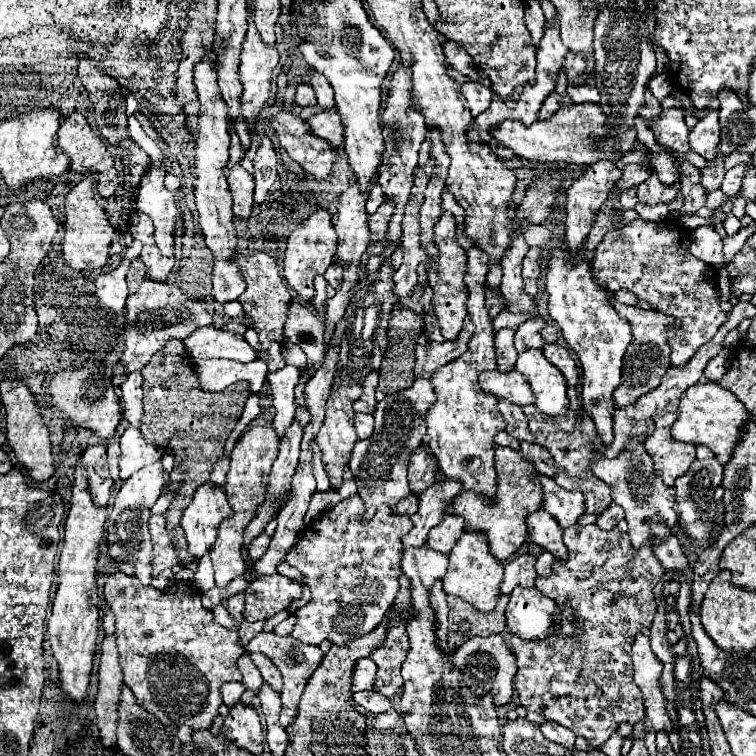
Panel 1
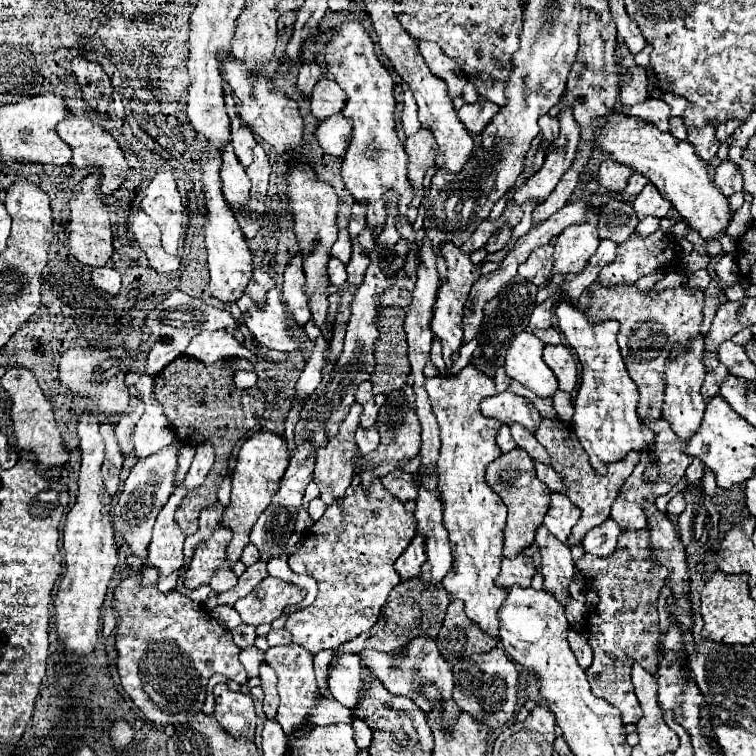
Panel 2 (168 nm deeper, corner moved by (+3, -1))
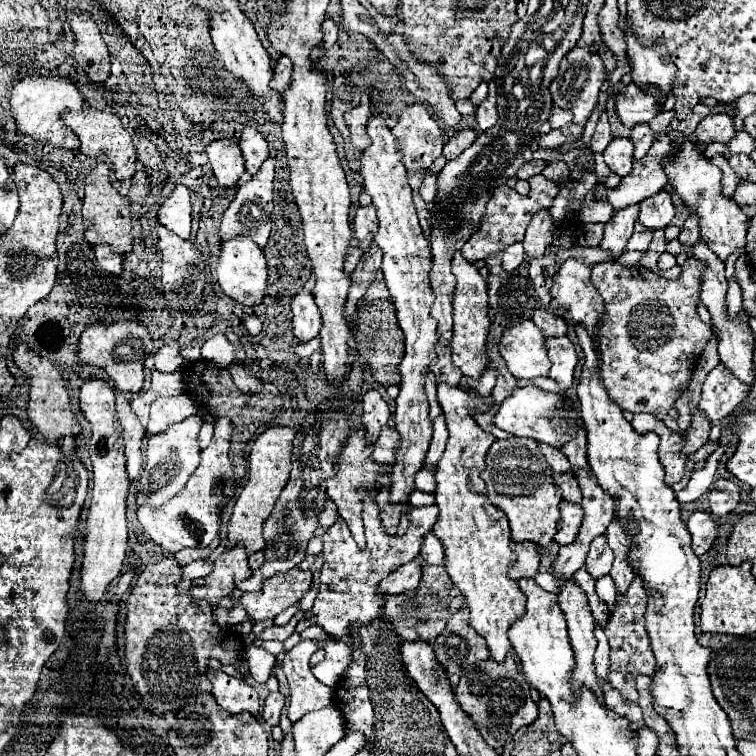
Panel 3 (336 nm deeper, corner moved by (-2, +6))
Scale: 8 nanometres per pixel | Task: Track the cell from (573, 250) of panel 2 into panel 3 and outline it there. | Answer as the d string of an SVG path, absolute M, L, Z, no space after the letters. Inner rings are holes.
M574 257L566 259L554 275L550 293L552 305L566 305L568 309L562 319L572 325L584 323L596 341L596 313L604 313L604 301L600 301L600 295L590 283L590 271L592 267L584 261Z

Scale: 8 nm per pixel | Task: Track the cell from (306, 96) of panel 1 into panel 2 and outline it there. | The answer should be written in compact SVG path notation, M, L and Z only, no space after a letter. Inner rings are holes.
M313 60L313 62L303 62L301 68L299 68L299 80L297 80L297 88L303 92L303 94L311 94L313 86L317 84L321 76L321 66Z

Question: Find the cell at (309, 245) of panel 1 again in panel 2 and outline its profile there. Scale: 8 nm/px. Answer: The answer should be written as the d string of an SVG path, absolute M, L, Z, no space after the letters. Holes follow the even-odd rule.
M293 256L291 264L287 266L283 274L283 302L287 304L293 320L297 326L305 326L311 320L307 296L303 292L305 286L305 274L303 274L303 256Z

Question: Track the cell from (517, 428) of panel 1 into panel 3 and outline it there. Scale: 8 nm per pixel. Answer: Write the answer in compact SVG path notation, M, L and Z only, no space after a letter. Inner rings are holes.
M538 443L538 449L542 451L542 455L546 457L546 461L550 463L550 467L552 467L554 471L564 473L564 471L570 471L570 469L572 469L570 461L566 459L566 455L564 455L560 449L550 447L550 445L546 445L546 443Z

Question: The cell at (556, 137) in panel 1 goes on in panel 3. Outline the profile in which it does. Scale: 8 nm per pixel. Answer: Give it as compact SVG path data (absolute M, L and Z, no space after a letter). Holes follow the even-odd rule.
M666 129L666 135L674 143L674 153L664 157L662 161L664 173L668 175L668 187L684 201L690 213L698 215L698 227L700 227L702 239L722 261L726 261L726 257L736 247L744 247L746 231L748 231L748 217L744 215L744 211L738 207L738 203L732 197L726 197L722 193L720 169L716 169L716 165L712 165L710 159L706 159L696 149L696 145L688 137L684 137L680 131Z

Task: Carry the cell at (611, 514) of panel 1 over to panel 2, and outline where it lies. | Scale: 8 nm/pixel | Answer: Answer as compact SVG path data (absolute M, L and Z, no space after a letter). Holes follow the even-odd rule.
M609 518L601 526L597 526L597 528L593 528L593 530L587 532L587 536L583 540L583 550L587 554L605 558L605 556L609 556L611 550L615 552L619 532L621 532L621 528Z

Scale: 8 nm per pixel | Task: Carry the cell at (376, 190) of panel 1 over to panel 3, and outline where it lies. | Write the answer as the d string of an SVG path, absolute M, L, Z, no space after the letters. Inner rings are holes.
M372 205L358 207L354 223L352 223L354 237L360 241L360 249L366 249L372 243L372 237L376 233L376 211Z

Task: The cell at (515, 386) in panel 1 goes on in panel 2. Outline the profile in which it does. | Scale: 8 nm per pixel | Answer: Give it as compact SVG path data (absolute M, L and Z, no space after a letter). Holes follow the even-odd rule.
M503 392L497 396L489 396L481 402L483 416L491 416L499 420L501 424L521 424L531 434L535 434L535 428L539 426L539 412L531 408L531 402L527 398L521 398L513 392Z

